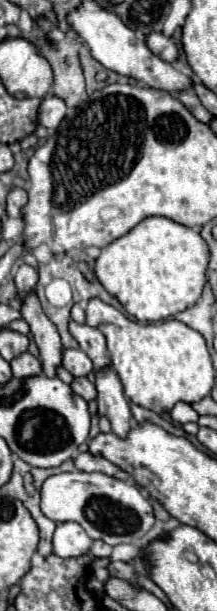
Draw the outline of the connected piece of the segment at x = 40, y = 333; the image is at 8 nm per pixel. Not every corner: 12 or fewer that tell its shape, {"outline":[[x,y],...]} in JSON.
{"outline":[[35,294],[21,306],[45,376],[57,376],[63,344]]}

